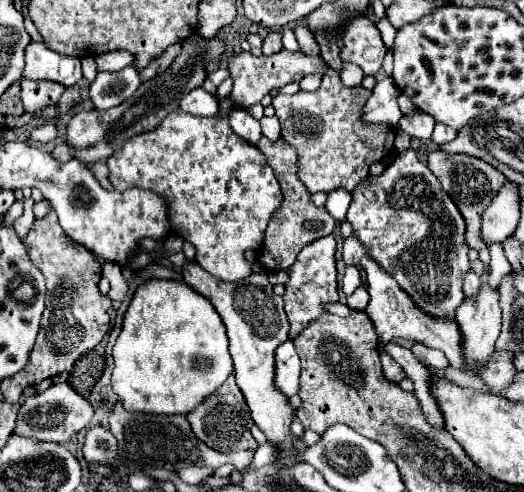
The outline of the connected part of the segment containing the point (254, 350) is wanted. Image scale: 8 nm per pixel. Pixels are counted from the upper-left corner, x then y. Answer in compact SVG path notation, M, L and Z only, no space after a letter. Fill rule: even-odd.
M187 261L181 269L181 275L187 285L191 285L197 293L213 303L227 327L237 385L245 395L253 421L267 435L267 439L277 445L285 455L293 453L295 437L289 431L293 407L287 403L287 397L273 385L275 349L289 339L289 321L283 309L283 299L273 293L273 285L269 283L267 273L251 273L237 283L225 283L201 269L201 265L197 265L195 261Z

